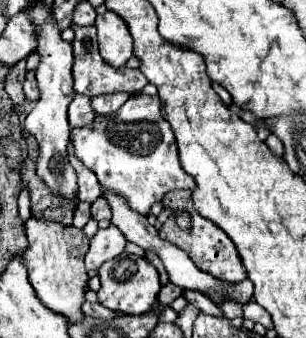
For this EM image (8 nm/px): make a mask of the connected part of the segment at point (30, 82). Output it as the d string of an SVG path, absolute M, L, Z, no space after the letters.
M28 72L28 74L26 74L26 80L24 80L24 96L26 96L26 100L30 100L30 102L36 102L36 100L38 100L38 86L36 86L34 72Z

